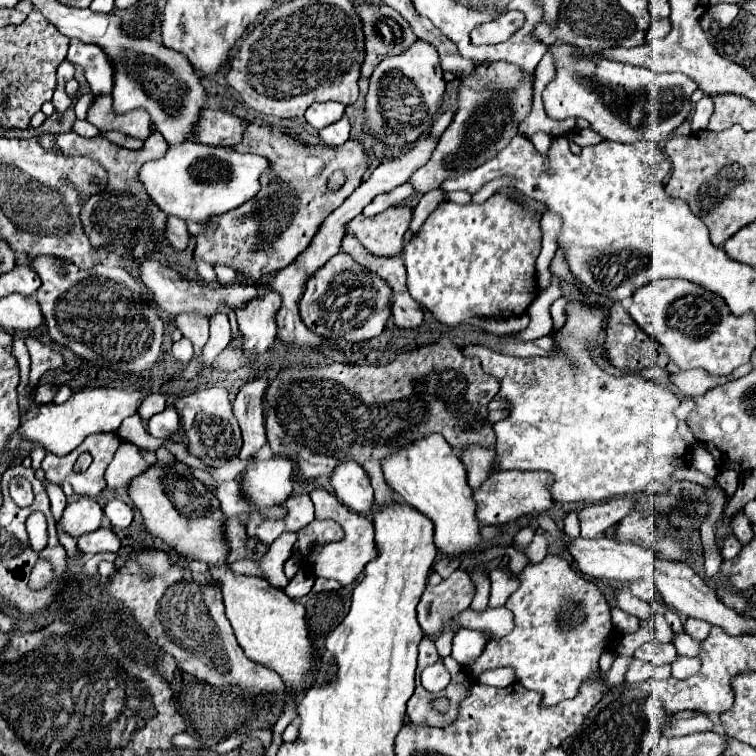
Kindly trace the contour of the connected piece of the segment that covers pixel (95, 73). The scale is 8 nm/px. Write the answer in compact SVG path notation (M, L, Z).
M72 38L66 59L72 64L84 67L86 79L88 79L94 95L106 95L112 91L112 81L114 81L112 61L98 45Z

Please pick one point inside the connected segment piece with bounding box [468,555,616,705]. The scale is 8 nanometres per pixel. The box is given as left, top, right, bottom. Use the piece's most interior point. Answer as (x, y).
(562, 624)

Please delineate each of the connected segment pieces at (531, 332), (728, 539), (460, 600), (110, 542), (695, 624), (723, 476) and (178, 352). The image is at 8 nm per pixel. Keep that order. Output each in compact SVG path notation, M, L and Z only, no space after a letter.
M552 277L552 285L542 291L538 295L538 299L530 305L528 309L528 317L530 317L530 325L520 331L514 333L512 337L516 337L518 341L534 341L536 337L546 337L552 333L552 317L550 317L550 305L560 297L560 281L558 277Z
M726 535L722 541L720 541L720 555L724 559L734 559L738 553L740 553L742 545L738 543L738 539L734 535Z
M456 569L440 585L426 585L418 603L418 623L426 635L444 629L460 611L470 607L474 585L466 571Z
M100 527L100 529L80 537L78 539L78 549L84 555L96 555L96 553L102 553L102 551L118 551L120 549L120 539L112 529Z
M688 617L686 623L684 623L684 633L690 635L694 641L700 641L708 635L708 629L710 625L706 621L700 621L700 619L694 619L694 617Z
M722 471L722 473L718 473L716 475L716 481L720 483L720 487L724 489L724 493L728 495L728 497L732 497L732 493L736 491L736 485L738 485L738 473L734 475L734 471Z
M180 339L180 341L176 341L174 345L172 345L172 357L176 359L176 361L184 361L184 363L188 363L190 359L192 359L192 343L188 341L188 339Z

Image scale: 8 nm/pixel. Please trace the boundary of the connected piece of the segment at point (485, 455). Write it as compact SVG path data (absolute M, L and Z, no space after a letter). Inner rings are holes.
M472 445L472 449L464 449L460 459L466 465L468 485L472 489L478 489L494 469L494 449L484 449L482 445Z

